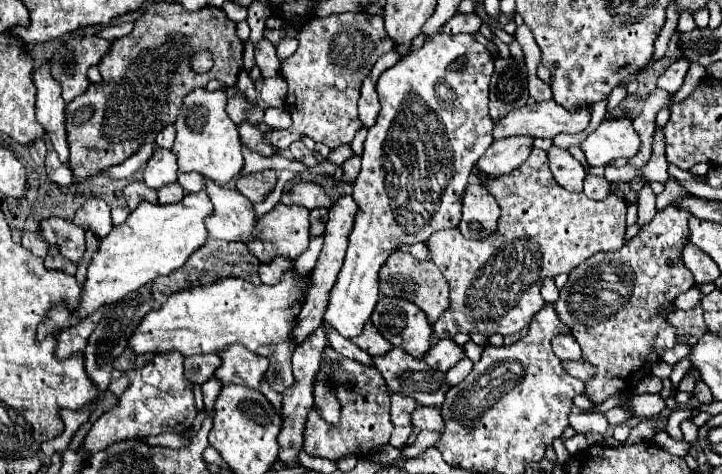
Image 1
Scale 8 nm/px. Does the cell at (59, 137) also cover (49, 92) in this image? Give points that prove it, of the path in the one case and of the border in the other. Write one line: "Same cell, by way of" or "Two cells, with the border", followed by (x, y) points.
Same cell, by way of (55, 114)

